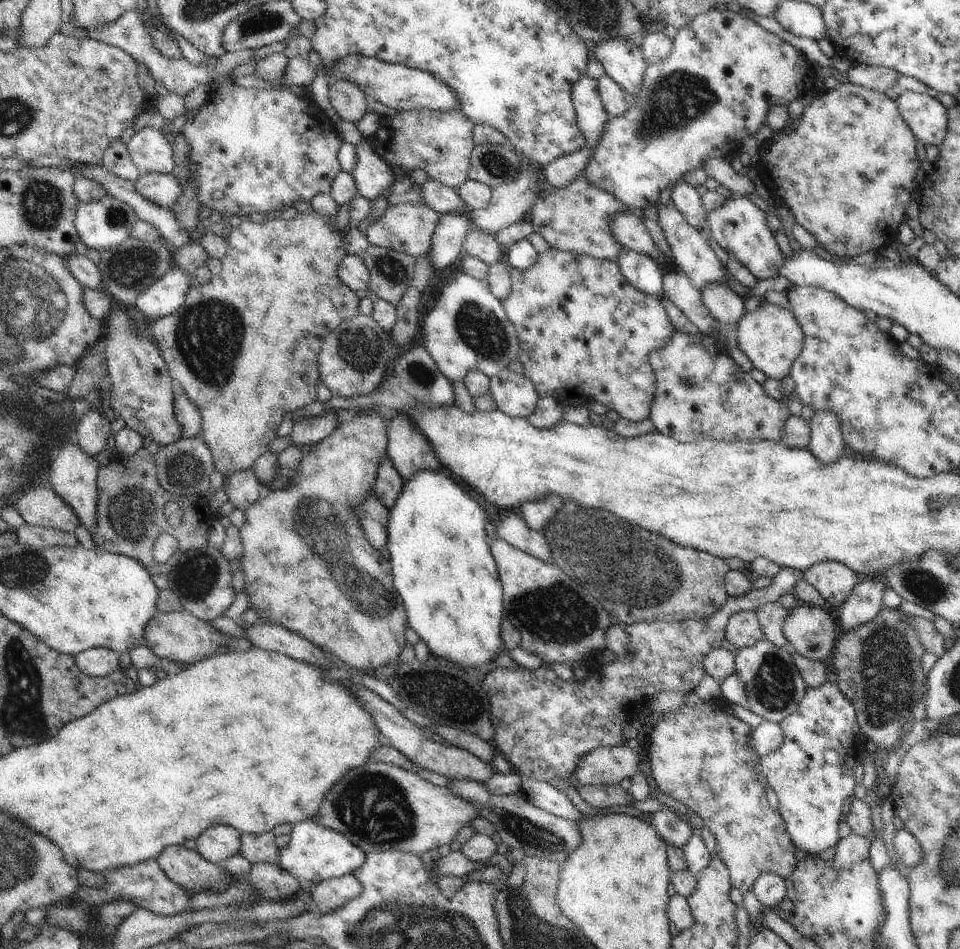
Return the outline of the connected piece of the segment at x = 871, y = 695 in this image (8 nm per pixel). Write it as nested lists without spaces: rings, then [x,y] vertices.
[[[884,605],[870,622],[844,635],[838,634],[832,654],[839,678],[837,687],[854,705],[864,738],[888,750],[902,739],[902,726],[912,719],[912,710],[923,697],[926,680],[919,661],[926,650],[909,625],[909,616],[899,608]]]

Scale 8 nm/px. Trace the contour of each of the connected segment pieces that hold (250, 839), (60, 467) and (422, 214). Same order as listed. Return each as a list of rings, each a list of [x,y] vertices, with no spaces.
[[[272,831],[264,834],[251,835],[241,833],[241,852],[252,864],[270,863],[279,864],[279,848]]]
[[[65,443],[56,452],[49,468],[48,486],[76,513],[79,524],[85,526],[92,535],[97,527],[97,502],[99,499],[97,489],[97,472],[100,463],[90,458],[80,445]]]
[[[400,203],[390,207],[384,216],[370,225],[365,234],[371,245],[386,247],[411,257],[419,258],[430,250],[431,236],[440,220],[441,214],[428,205],[420,206]]]

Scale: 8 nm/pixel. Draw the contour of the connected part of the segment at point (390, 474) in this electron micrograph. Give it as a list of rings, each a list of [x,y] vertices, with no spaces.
[[[384,457],[377,472],[373,492],[389,511],[395,507],[404,483],[389,457]]]

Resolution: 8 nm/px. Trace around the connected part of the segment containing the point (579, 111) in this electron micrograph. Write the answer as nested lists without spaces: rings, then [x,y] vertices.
[[[584,73],[573,84],[571,99],[582,134],[588,144],[596,145],[603,126],[610,120],[600,100],[598,81]]]

